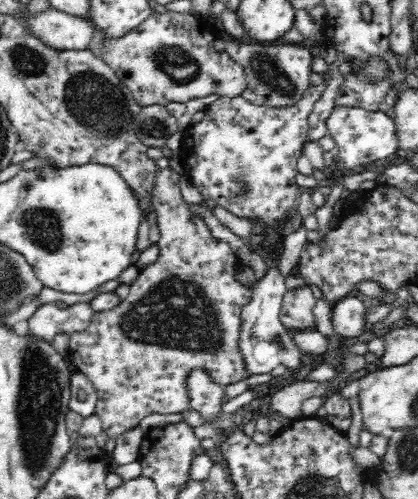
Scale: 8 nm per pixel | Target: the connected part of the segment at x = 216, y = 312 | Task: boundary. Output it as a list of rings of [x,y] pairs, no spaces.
[[[171,167],[157,169],[154,173],[150,206],[155,212],[159,232],[159,241],[156,244],[159,252],[157,259],[140,272],[130,285],[130,292],[127,294],[127,297],[122,299],[118,306],[110,310],[94,313],[87,330],[84,330],[82,334],[75,334],[69,337],[69,356],[72,356],[78,372],[84,373],[86,378],[94,385],[97,392],[96,415],[102,421],[103,431],[111,439],[138,426],[142,418],[153,412],[178,414],[178,412],[189,410],[191,406],[188,393],[182,382],[184,382],[188,370],[192,370],[192,368],[205,368],[209,370],[209,373],[218,384],[228,385],[244,379],[244,365],[242,365],[242,357],[240,357],[239,351],[240,317],[242,308],[251,301],[252,294],[250,294],[250,288],[244,287],[244,285],[241,285],[233,278],[233,275],[241,268],[241,264],[238,262],[238,256],[232,252],[230,243],[212,236],[206,224],[190,213],[188,203],[184,201],[180,190],[181,173],[174,171]]]

